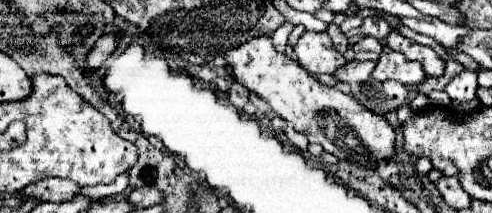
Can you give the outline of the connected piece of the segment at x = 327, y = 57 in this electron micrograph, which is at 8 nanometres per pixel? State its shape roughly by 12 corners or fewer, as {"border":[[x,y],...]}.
{"border":[[305,32],[293,50],[313,76],[347,62],[325,32]]}

